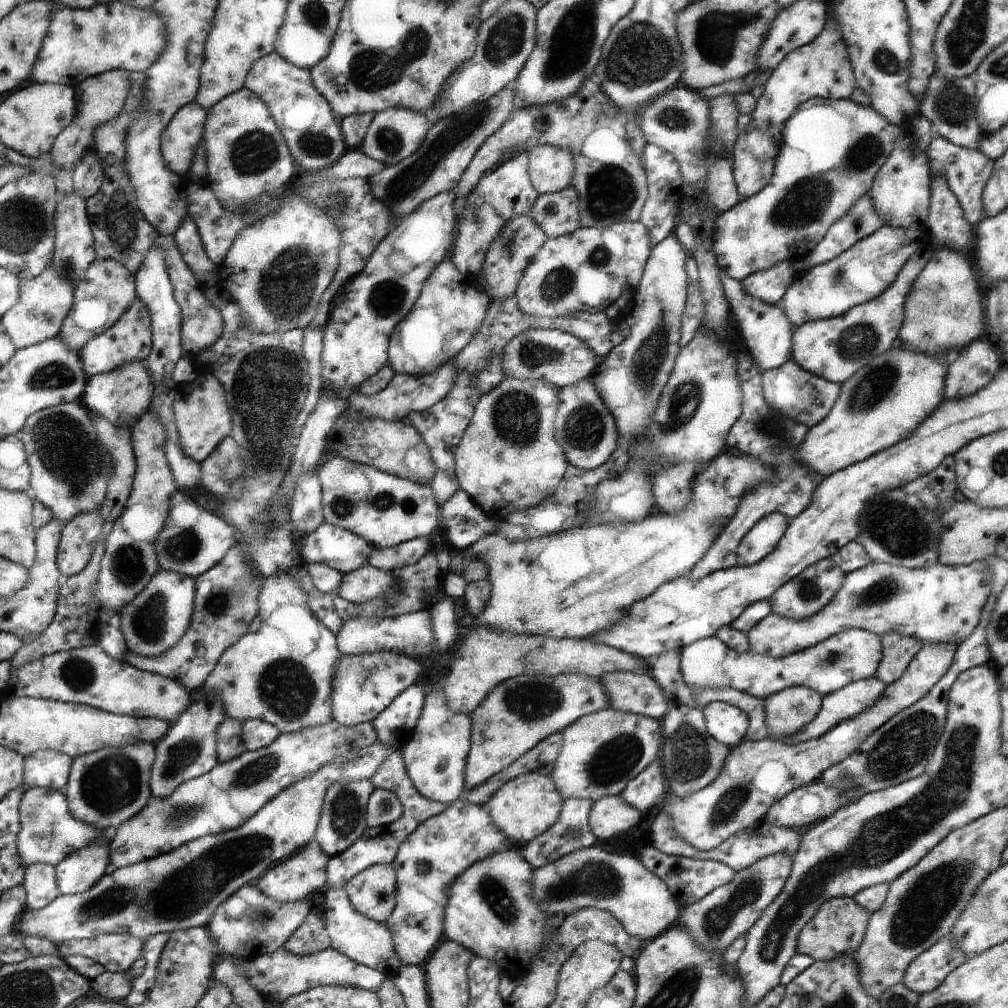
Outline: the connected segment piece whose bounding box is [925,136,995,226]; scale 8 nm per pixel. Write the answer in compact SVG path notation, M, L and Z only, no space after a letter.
M940 136L933 138L925 153L929 158L931 172L936 175L943 175L947 180L947 185L962 204L963 213L966 215L967 221L972 226L976 226L985 216L983 190L986 188L992 172L994 172L995 161L988 158L988 155L981 150L956 146L955 143Z

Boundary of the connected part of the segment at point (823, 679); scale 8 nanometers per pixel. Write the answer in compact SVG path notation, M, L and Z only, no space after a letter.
M846 629L810 649L787 657L772 658L752 650L741 653L714 635L688 645L680 653L683 679L691 689L730 687L765 699L794 685L807 686L826 696L836 693L851 682L874 677L883 658L883 643L881 636L872 631Z

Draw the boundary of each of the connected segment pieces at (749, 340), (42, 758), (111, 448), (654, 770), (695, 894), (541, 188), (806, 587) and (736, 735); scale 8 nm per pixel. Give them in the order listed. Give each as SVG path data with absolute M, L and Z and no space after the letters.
M722 274L722 283L731 302L731 307L740 323L741 334L756 359L756 364L762 370L778 369L779 366L786 364L794 355L794 328L791 326L790 319L785 314L779 304L772 305L762 302L748 294L743 283L735 278Z
M41 750L26 759L27 788L46 787L65 791L71 781L75 758L67 752Z
M95 416L99 433L108 452L112 455L114 470L108 498L100 512L106 521L116 524L123 517L124 509L134 488L135 461L131 427L127 423L114 422L106 417Z
M658 760L652 761L652 766L648 765L648 770L644 769L644 774L628 786L628 790L623 790L619 794L630 806L636 807L636 810L642 814L644 810L654 808L664 792L664 780L662 780L662 770L658 766Z
M651 842L642 850L641 859L643 865L649 871L652 871L652 874L659 875L667 883L667 886L672 890L675 898L678 900L678 904L682 908L702 901L707 894L711 893L711 890L728 885L734 880L736 874L732 867L718 861L667 855L663 851L659 851Z
M537 145L529 154L531 154L531 181L540 195L572 186L575 157L571 150L564 150L554 145Z
M826 557L815 562L810 568L804 569L798 577L778 589L769 600L771 612L796 620L812 617L834 600L846 578L847 575L834 558Z
M722 701L704 706L707 730L726 746L738 746L750 726L750 716L740 707Z

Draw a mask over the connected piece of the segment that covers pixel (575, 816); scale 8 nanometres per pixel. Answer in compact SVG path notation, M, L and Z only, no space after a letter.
M569 798L564 800L562 815L555 825L552 825L546 833L540 834L534 840L528 842L520 853L534 869L546 866L551 862L556 862L560 857L574 853L577 850L591 847L597 838L591 830L590 812L594 808L594 802L591 799Z

